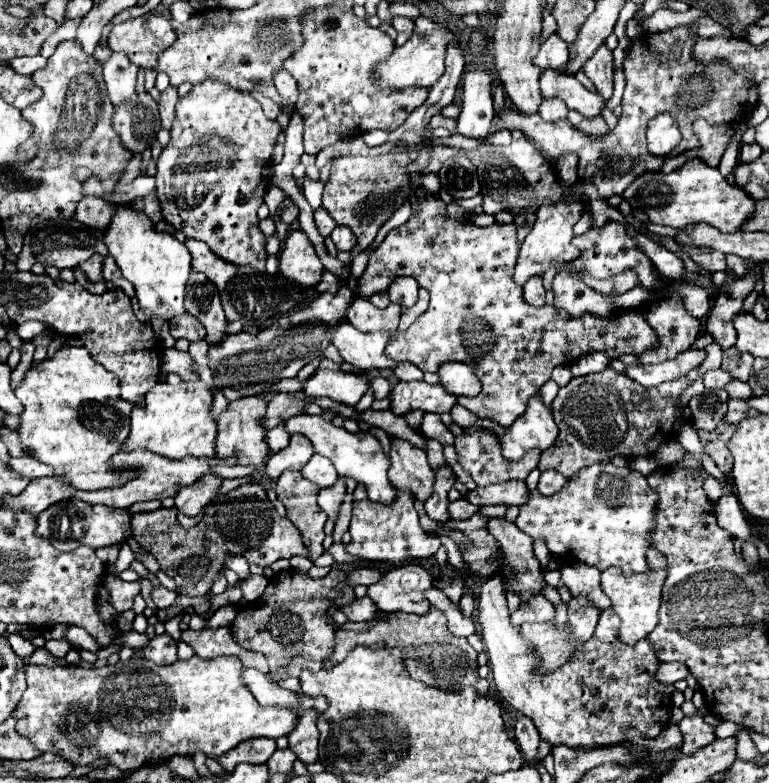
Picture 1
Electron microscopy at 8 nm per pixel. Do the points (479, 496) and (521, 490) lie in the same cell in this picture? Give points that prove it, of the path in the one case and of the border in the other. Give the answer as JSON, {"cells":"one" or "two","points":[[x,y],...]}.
{"cells":"one","points":[[500,496]]}

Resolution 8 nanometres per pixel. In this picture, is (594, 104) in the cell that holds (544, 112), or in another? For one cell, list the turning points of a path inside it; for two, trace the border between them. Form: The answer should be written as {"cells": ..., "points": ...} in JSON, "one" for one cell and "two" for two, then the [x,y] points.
{"cells":"two","points":[[544,99],[560,98],[567,105],[567,108],[570,108],[570,111]]}

